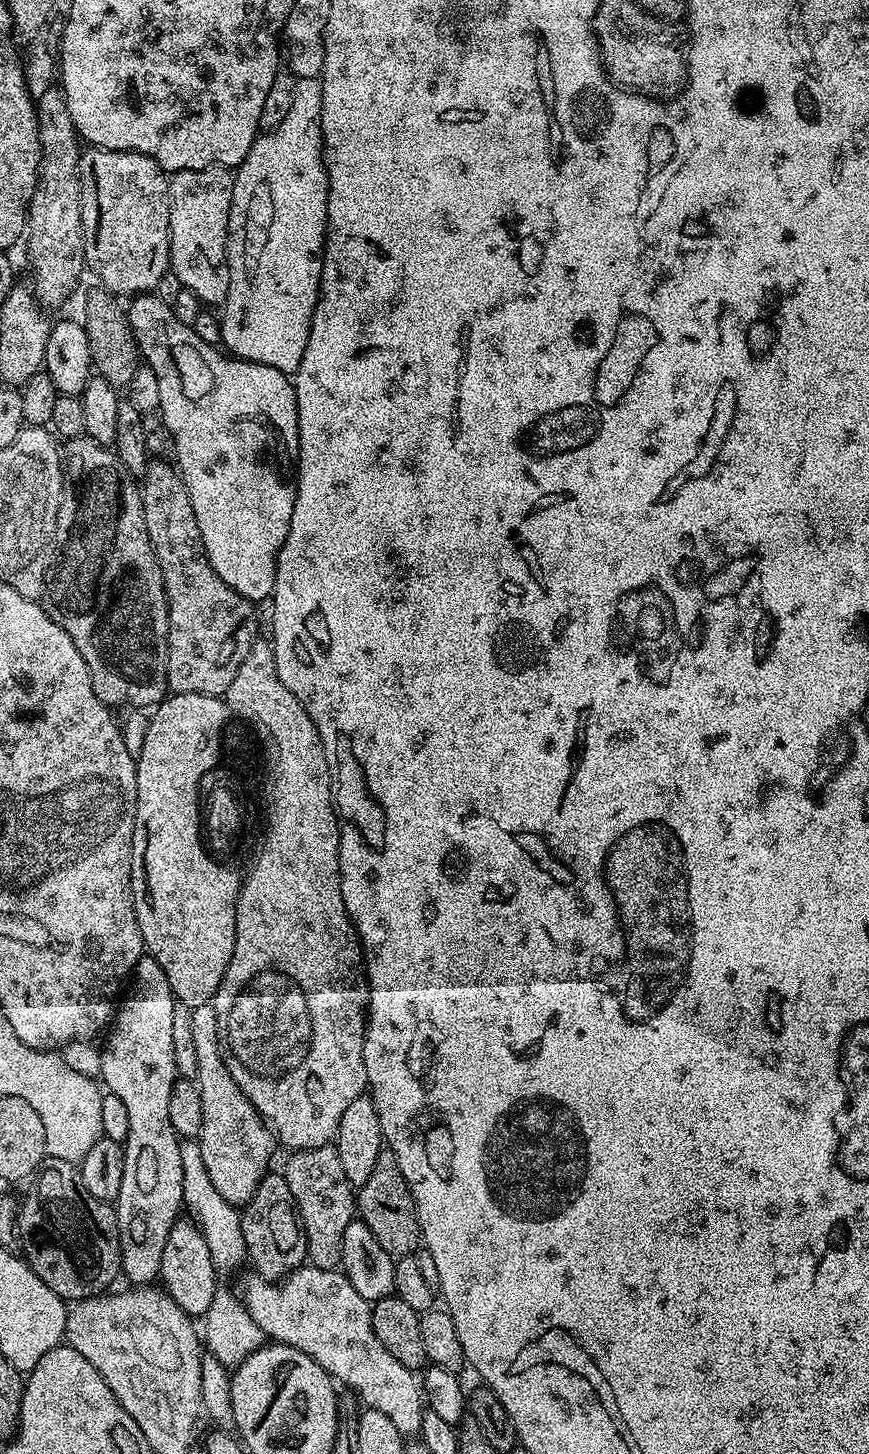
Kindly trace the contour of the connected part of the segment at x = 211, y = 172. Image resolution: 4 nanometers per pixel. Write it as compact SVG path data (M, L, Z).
M217 166L173 172L168 182L170 270L178 276L182 288L190 290L204 306L223 305L230 290L230 270L226 261L232 178L233 173L229 169Z

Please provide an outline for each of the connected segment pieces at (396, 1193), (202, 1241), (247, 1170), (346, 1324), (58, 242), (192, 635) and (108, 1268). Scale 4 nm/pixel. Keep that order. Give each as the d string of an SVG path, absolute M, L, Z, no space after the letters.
M382 1150L378 1154L378 1162L374 1162L370 1178L362 1182L355 1198L359 1220L368 1227L370 1234L374 1234L374 1238L378 1238L378 1246L382 1246L386 1254L393 1258L411 1256L421 1247L422 1237L420 1223L416 1220L416 1203L406 1178L402 1178L398 1158L391 1150Z
M180 1218L170 1230L170 1238L166 1238L166 1250L162 1250L159 1283L187 1316L202 1318L206 1310L210 1310L210 1302L214 1302L214 1294L218 1287L218 1273L210 1258L210 1250L206 1247L206 1238L195 1223L188 1218Z
M211 1004L192 1009L192 1028L194 1050L198 1053L198 1070L194 1079L202 1094L202 1130L198 1141L203 1165L210 1181L226 1202L243 1206L270 1171L268 1163L272 1160L274 1133L260 1117L250 1098L246 1098L238 1082L234 1082L232 1069L222 1051L216 1011Z
M301 1266L279 1282L264 1280L255 1274L249 1276L249 1280L244 1284L242 1299L250 1318L258 1322L269 1341L289 1344L302 1350L302 1354L314 1358L314 1362L318 1362L318 1366L322 1366L322 1370L326 1370L333 1381L341 1385L344 1383L348 1387L345 1389L355 1393L364 1408L373 1408L386 1414L386 1418L390 1418L390 1422L398 1426L405 1438L415 1437L419 1433L422 1414L426 1411L421 1381L415 1371L402 1366L397 1358L382 1346L374 1334L374 1326L371 1325L373 1305L364 1300L362 1294L354 1290L354 1286L350 1286L343 1271Z
M56 88L44 90L37 99L37 116L39 118L39 166L35 192L31 196L28 208L28 222L26 225L26 244L28 240L28 260L32 270L33 293L41 305L59 307L63 305L73 290L77 289L77 282L85 271L85 240L82 230L81 216L81 180L80 154L82 144L70 117L69 107L66 106L63 93Z
M153 459L144 471L140 490L144 503L146 534L150 534L168 599L168 686L173 693L189 692L223 697L230 682L234 682L234 674L238 674L238 666L244 661L246 654L250 654L258 639L257 605L242 598L242 594L230 590L230 586L226 586L226 582L222 582L218 574L214 574L214 566L210 566L202 534L198 530L198 518L194 518L194 506L190 506L190 494L186 494L186 486L179 471L169 461L168 464L164 460Z
M51 1158L45 1159L42 1167L35 1173L34 1179L27 1187L28 1186L28 1193L25 1194L24 1201L21 1199L18 1204L16 1227L18 1229L19 1247L21 1249L24 1247L24 1252L22 1251L23 1259L27 1260L28 1265L34 1270L34 1274L38 1274L38 1278L42 1278L42 1282L46 1282L46 1286L50 1286L50 1290L54 1290L54 1294L58 1294L60 1299L65 1302L88 1300L92 1296L107 1293L109 1291L108 1283L110 1283L115 1276L119 1277L122 1272L120 1267L120 1235L118 1234L115 1207L107 1200L94 1198L94 1194L90 1194L90 1190L86 1190L86 1186L82 1186L79 1167L70 1161L60 1161Z

